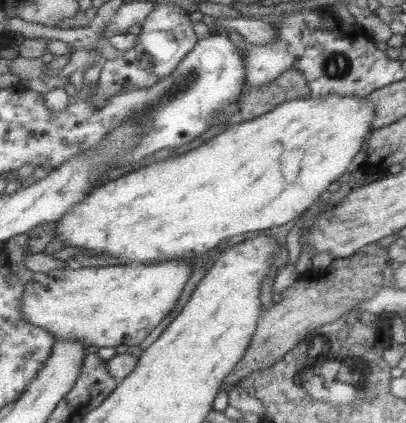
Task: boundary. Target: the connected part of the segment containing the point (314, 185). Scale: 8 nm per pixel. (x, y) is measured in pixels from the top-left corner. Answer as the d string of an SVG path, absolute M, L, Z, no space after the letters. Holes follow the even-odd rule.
M334 94L317 98L309 96L305 99L287 101L266 115L259 115L257 119L248 120L241 124L229 125L223 132L211 137L209 141L182 155L177 154L175 158L167 158L161 164L155 162L151 166L140 167L126 175L99 185L87 199L79 203L78 206L71 208L71 211L67 212L62 220L55 223L56 236L63 240L65 247L73 246L73 248L81 248L81 250L93 250L95 256L99 252L99 256L121 260L122 264L127 266L143 266L177 260L177 258L185 259L191 258L191 256L199 256L199 254L209 253L222 243L226 243L225 240L227 238L241 238L247 232L262 232L267 230L267 228L273 228L273 226L289 224L291 220L301 215L314 204L314 201L319 198L319 194L329 186L329 182L337 180L337 176L341 176L341 172L345 172L345 168L349 166L349 160L359 150L364 148L365 140L367 140L370 132L369 128L371 128L373 115L375 115L373 104L363 96L340 96L339 94ZM285 176L289 176L287 180L289 180L291 188L285 188Z

